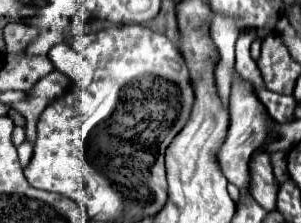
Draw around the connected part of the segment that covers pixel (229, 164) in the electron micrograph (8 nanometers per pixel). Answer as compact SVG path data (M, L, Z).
M248 82L234 84L232 92L230 92L230 126L228 126L226 138L216 154L218 166L228 182L236 184L238 188L244 188L248 184L250 154L254 148L260 148L266 142L266 134L268 134L268 114L266 114L266 108L254 96L252 86Z

